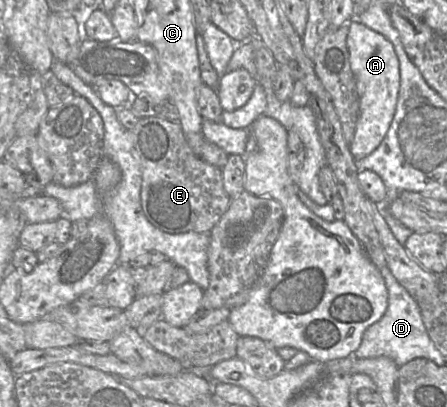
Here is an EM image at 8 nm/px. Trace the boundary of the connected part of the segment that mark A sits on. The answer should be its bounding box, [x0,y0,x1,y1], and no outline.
[347,21,400,160]

